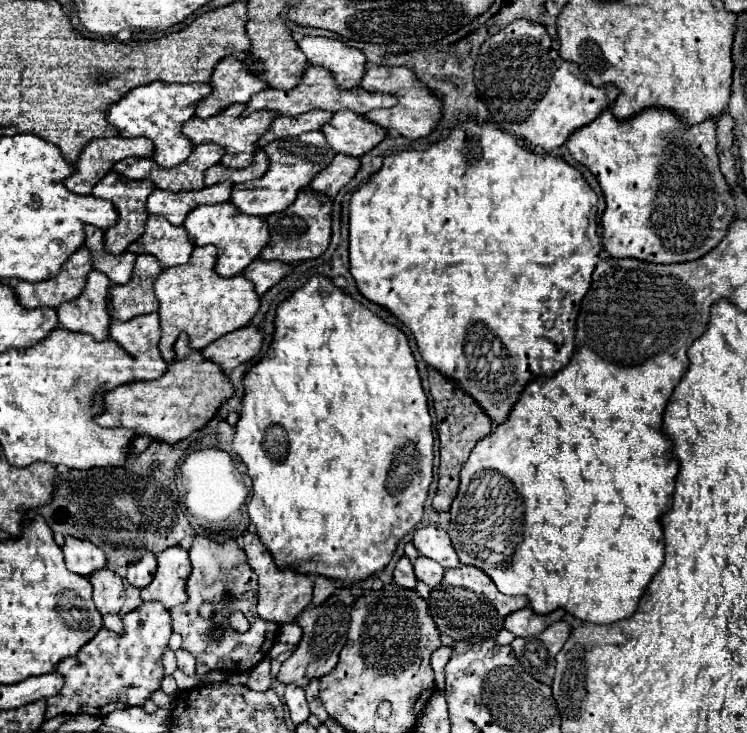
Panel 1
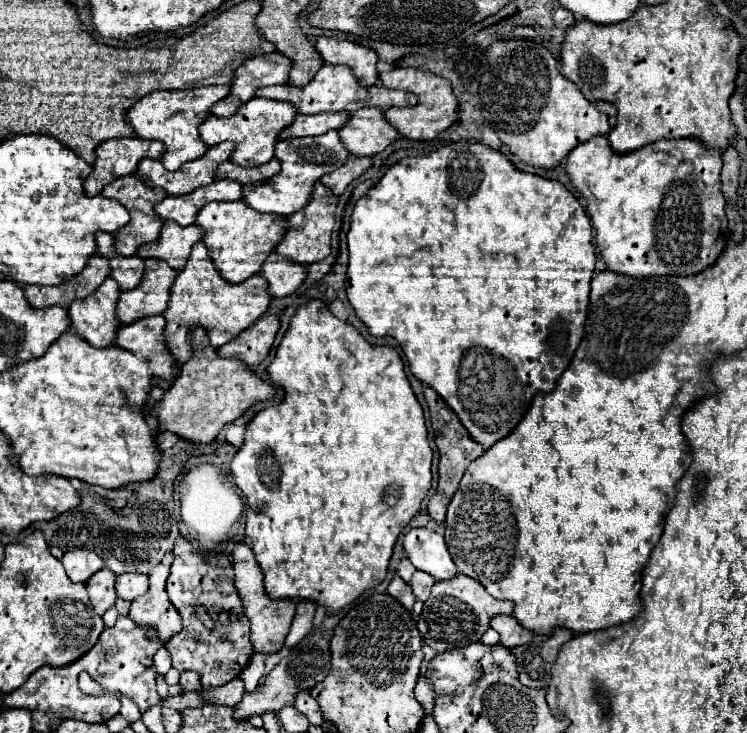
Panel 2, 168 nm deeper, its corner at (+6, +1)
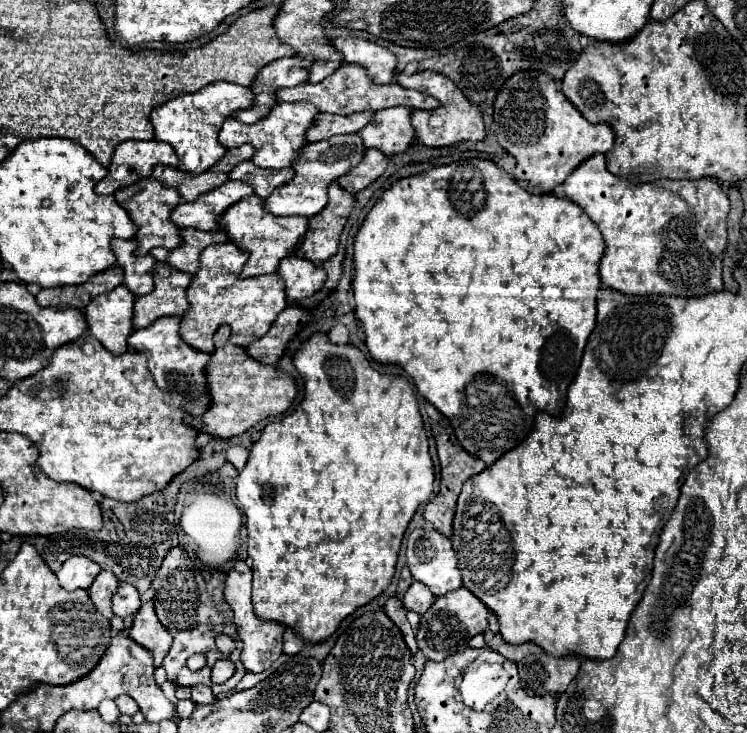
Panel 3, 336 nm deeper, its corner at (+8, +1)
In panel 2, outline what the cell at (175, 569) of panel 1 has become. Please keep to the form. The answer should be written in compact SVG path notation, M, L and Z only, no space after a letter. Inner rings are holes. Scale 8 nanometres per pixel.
M158 563L150 573L148 591L134 599L130 605L130 617L138 625L152 625L158 629L158 637L162 643L170 639L170 635L182 629L182 619L178 609L170 603L166 593L166 579L170 575L170 565Z

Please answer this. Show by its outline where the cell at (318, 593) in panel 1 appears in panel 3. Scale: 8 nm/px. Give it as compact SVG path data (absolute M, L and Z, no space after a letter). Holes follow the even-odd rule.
M292 631L284 633L284 649L282 649L284 655L296 655L302 649L302 645L304 641L300 641L298 635L292 635Z

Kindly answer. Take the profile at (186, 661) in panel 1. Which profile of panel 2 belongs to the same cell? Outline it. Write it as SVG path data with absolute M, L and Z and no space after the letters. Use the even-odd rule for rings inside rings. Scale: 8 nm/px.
M182 671L180 673L180 685L182 685L184 691L192 691L192 689L196 689L200 685L200 679L198 679L198 675L194 671Z

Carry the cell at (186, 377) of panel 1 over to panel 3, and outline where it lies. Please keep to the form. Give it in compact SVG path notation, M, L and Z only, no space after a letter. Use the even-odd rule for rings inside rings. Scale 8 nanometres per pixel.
M220 327L214 335L216 351L212 353L212 359L206 369L208 385L210 385L210 393L212 393L212 405L210 405L208 413L204 413L198 419L186 417L186 423L194 425L202 433L210 433L216 437L242 435L256 423L260 423L272 415L286 413L298 395L296 381L290 373L286 373L274 365L264 365L264 363L252 359L244 347L230 343L228 337L230 337L230 327Z

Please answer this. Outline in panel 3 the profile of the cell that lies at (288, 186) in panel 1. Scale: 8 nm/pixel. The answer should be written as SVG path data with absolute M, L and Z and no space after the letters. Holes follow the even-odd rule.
M358 133L336 135L320 143L308 143L302 149L298 161L294 163L296 177L286 187L278 187L266 199L266 207L276 215L306 215L306 217L318 215L328 205L328 187L342 175L348 175L362 161L364 153L366 147Z

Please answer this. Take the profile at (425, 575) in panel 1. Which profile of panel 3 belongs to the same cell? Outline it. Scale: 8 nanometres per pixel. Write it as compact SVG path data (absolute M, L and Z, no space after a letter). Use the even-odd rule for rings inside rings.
M412 583L410 585L410 589L404 593L404 597L402 597L402 605L404 605L404 609L408 609L408 611L416 611L416 613L426 613L430 607L432 607L432 603L434 603L434 595L428 591L428 587L424 587L422 583Z

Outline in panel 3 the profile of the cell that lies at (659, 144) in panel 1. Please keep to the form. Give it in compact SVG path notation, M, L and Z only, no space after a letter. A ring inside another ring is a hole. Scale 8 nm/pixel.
M594 155L592 159L588 159L588 163L582 163L576 171L572 171L572 175L568 175L568 179L562 183L562 189L566 193L566 197L576 203L578 207L582 207L582 211L592 219L592 223L598 225L604 243L606 243L606 255L600 261L600 277L604 287L620 291L624 295L674 295L674 297L700 297L700 295L710 295L716 291L724 289L722 283L722 259L724 259L724 249L726 249L726 215L730 211L730 201L726 197L726 193L722 191L722 185L716 179L700 179L700 181L660 181L660 183L632 183L624 177L612 175L606 169L606 159L604 155ZM696 197L696 209L690 209L686 199L694 199Z

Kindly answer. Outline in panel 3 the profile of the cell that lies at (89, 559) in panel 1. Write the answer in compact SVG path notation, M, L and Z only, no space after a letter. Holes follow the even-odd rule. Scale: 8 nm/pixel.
M76 555L76 557L70 557L62 565L62 569L56 573L56 577L64 589L76 591L76 589L88 589L100 571L102 569L98 563L92 563L90 559Z

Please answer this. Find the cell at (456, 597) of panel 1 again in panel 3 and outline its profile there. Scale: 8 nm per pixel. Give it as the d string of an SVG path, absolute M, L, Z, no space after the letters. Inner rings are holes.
M462 587L460 591L452 591L452 595L444 595L444 599L436 599L432 611L428 611L428 615L422 615L416 641L418 641L418 649L430 661L442 661L448 655L464 651L468 647L468 641L474 635L484 633L486 629L498 633L496 617L484 607L484 603L480 603L480 599L476 599L476 595L472 595L466 587Z

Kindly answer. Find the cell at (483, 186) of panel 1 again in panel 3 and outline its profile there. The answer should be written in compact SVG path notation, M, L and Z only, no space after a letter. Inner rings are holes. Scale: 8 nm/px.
M460 159L458 163L434 167L422 175L398 179L368 213L354 243L356 275L352 291L356 317L364 323L366 345L372 359L382 365L402 367L412 377L420 395L450 419L462 449L476 455L490 467L528 437L538 413L546 411L548 415L558 417L566 409L568 387L578 373L584 347L596 327L596 295L602 287L598 267L604 251L602 233L572 201L558 199L554 195L532 195L488 159Z

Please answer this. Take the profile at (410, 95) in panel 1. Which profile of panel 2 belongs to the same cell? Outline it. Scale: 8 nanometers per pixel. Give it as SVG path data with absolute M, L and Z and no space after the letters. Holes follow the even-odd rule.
M394 67L388 73L380 73L378 85L390 87L390 89L404 89L410 91L418 97L418 103L414 107L402 107L402 109L388 109L384 113L386 121L396 127L396 131L406 137L406 139L420 139L420 141L430 141L434 139L440 131L448 129L456 119L456 109L458 101L452 93L452 87L446 83L446 79L432 75L430 71L414 69L414 67Z

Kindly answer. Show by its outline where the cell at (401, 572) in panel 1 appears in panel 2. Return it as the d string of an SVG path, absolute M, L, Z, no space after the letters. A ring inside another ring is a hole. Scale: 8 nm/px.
M394 575L392 583L388 585L386 591L388 591L394 599L398 599L408 611L412 611L412 605L414 605L414 601L416 601L416 597L414 597L414 593L412 593L412 587L410 587L400 575Z

